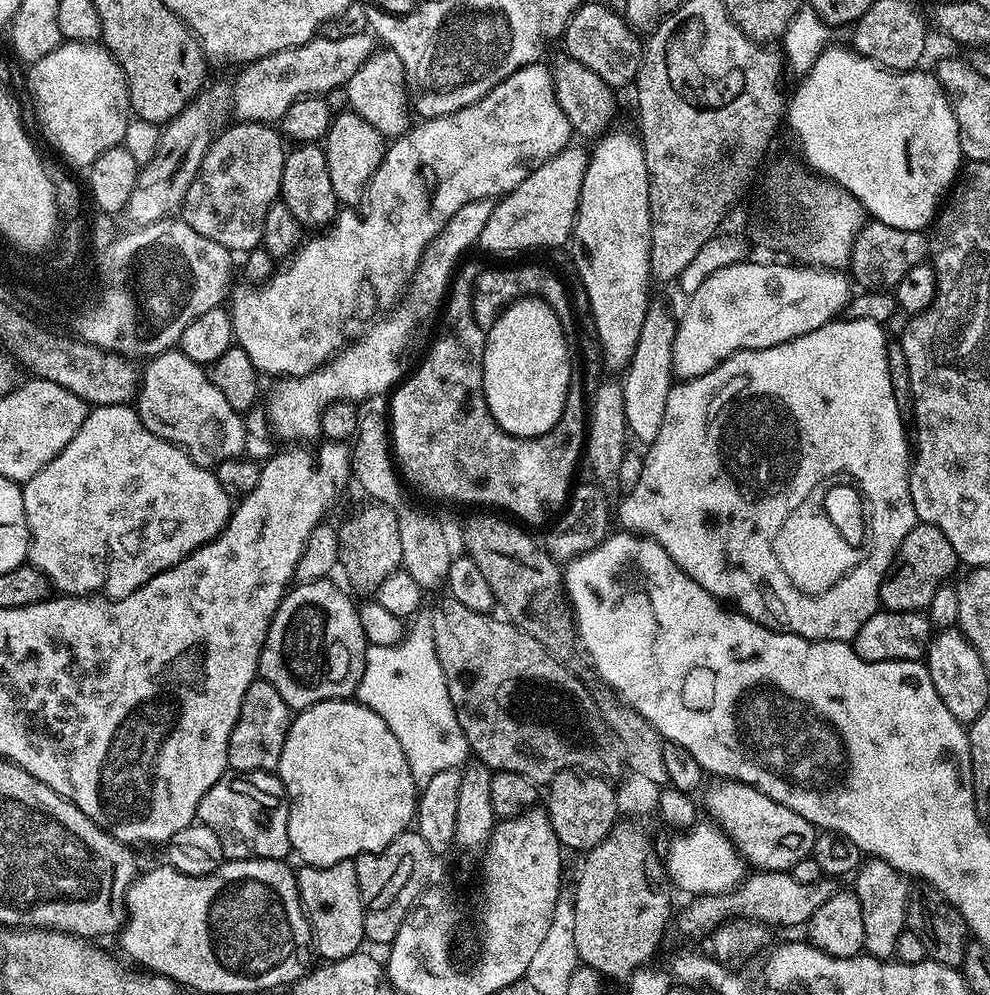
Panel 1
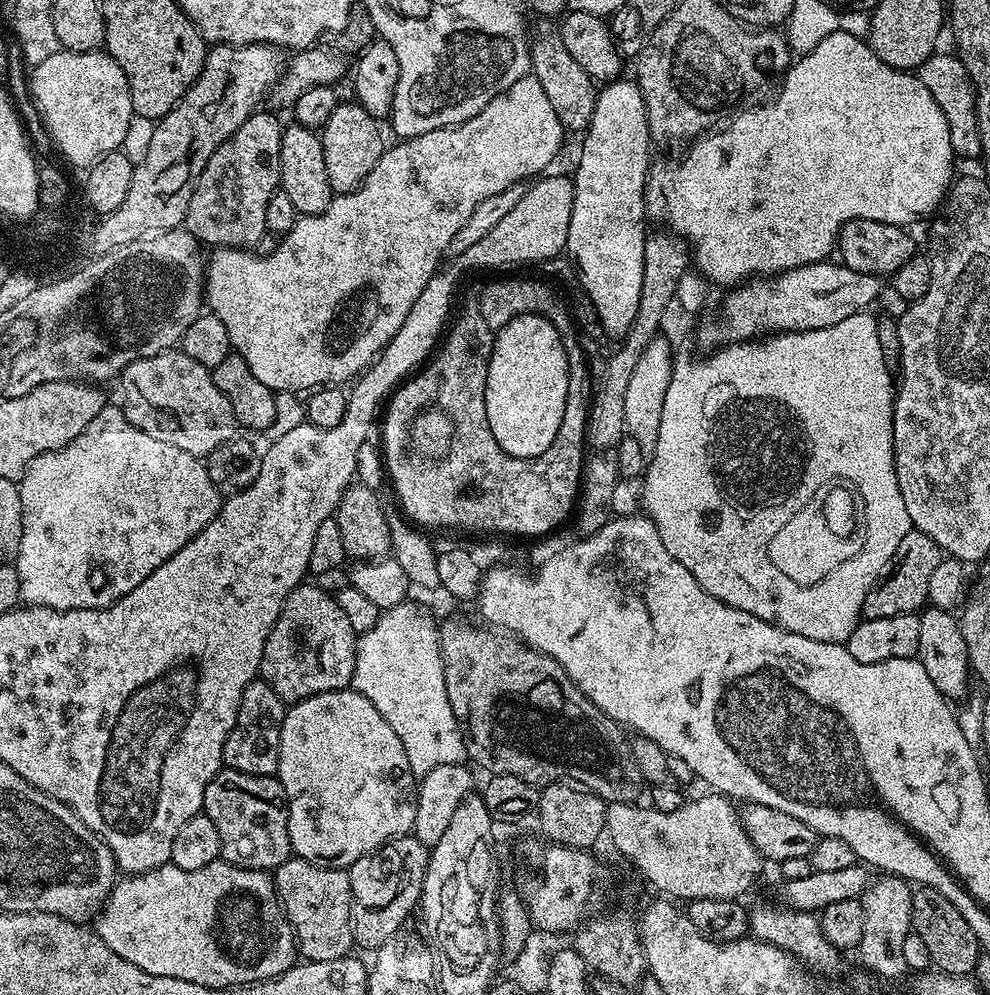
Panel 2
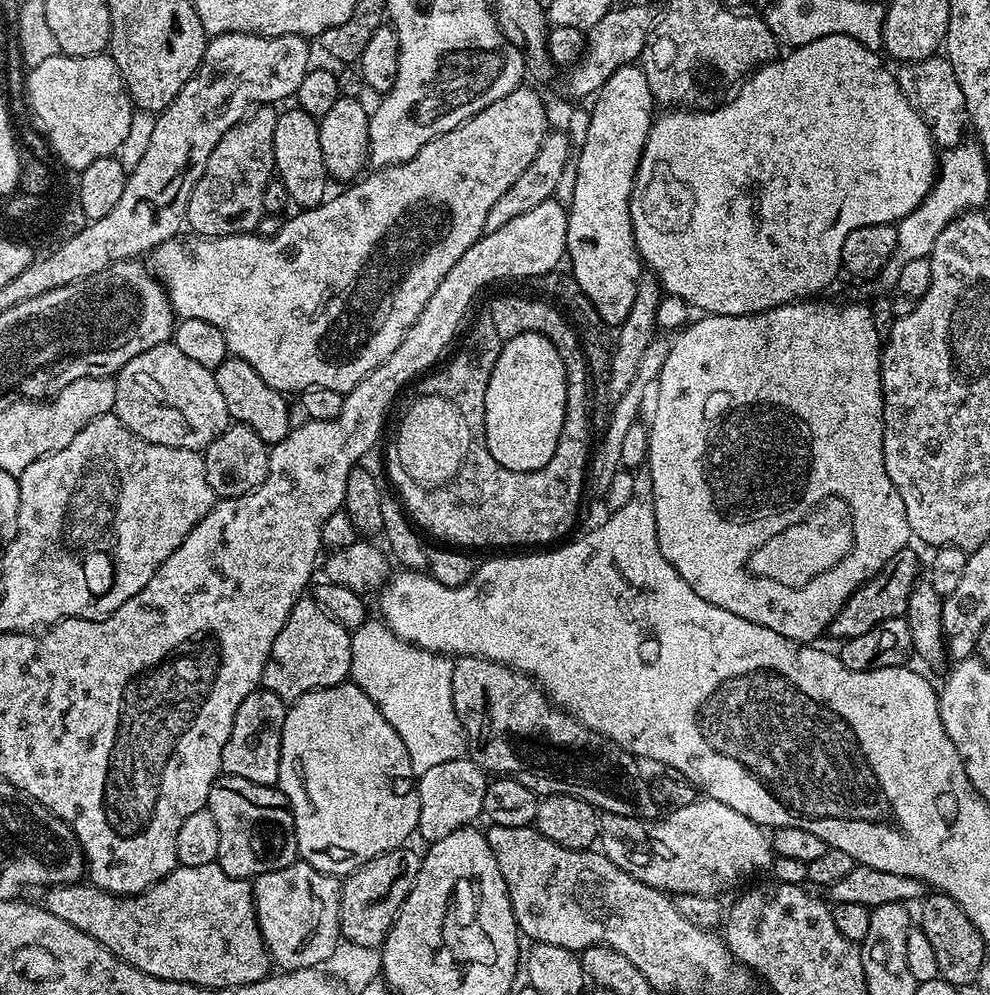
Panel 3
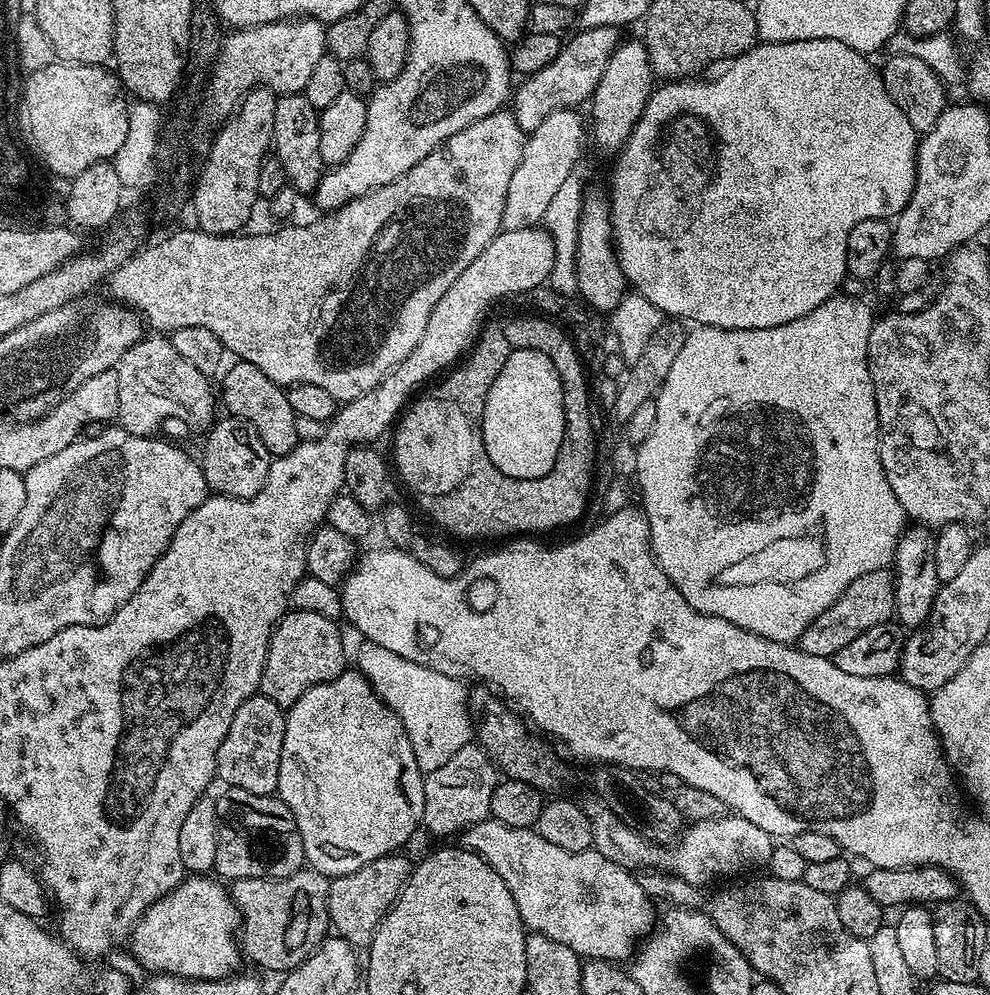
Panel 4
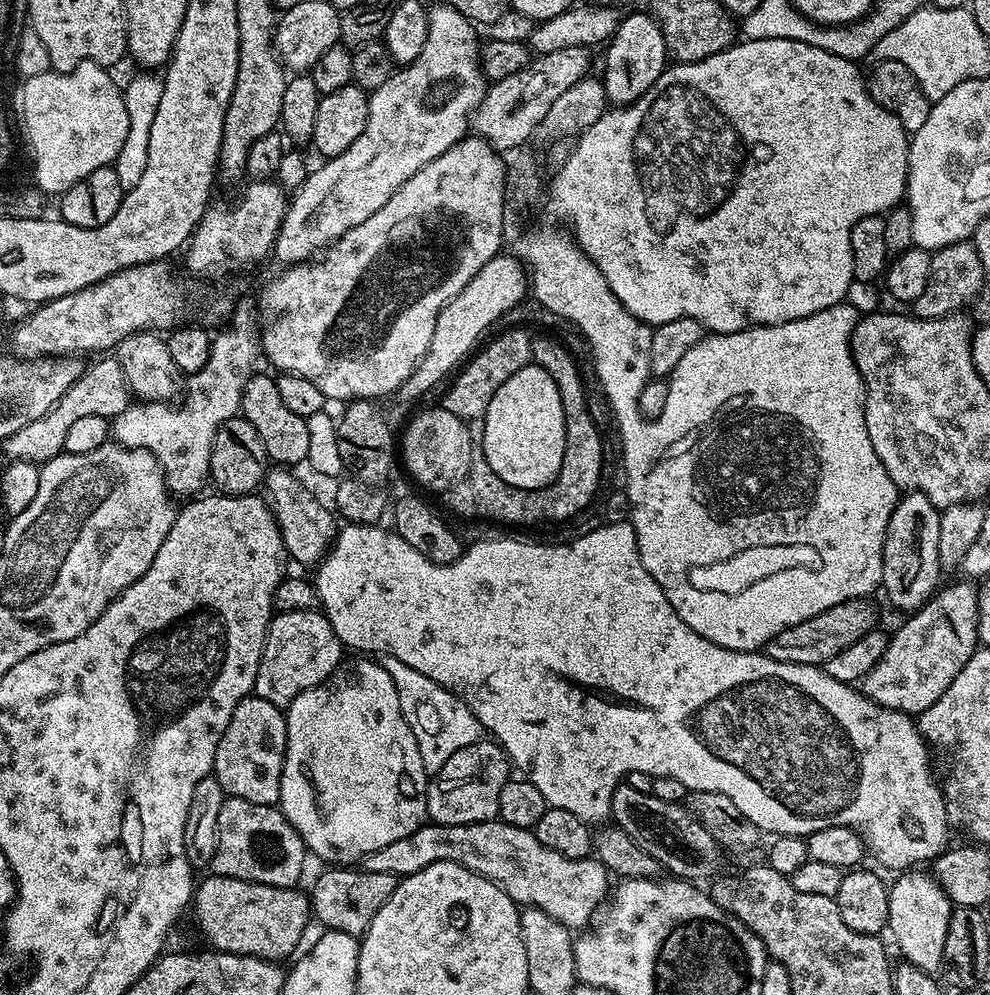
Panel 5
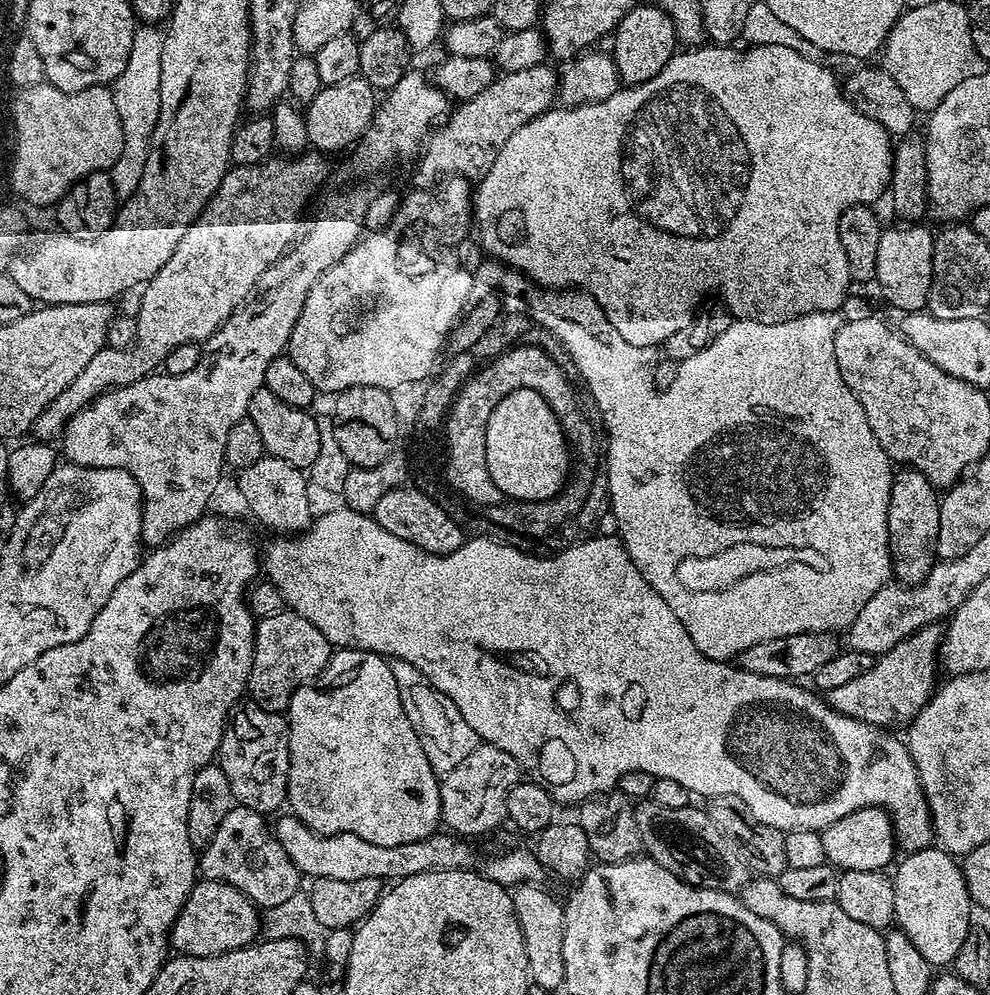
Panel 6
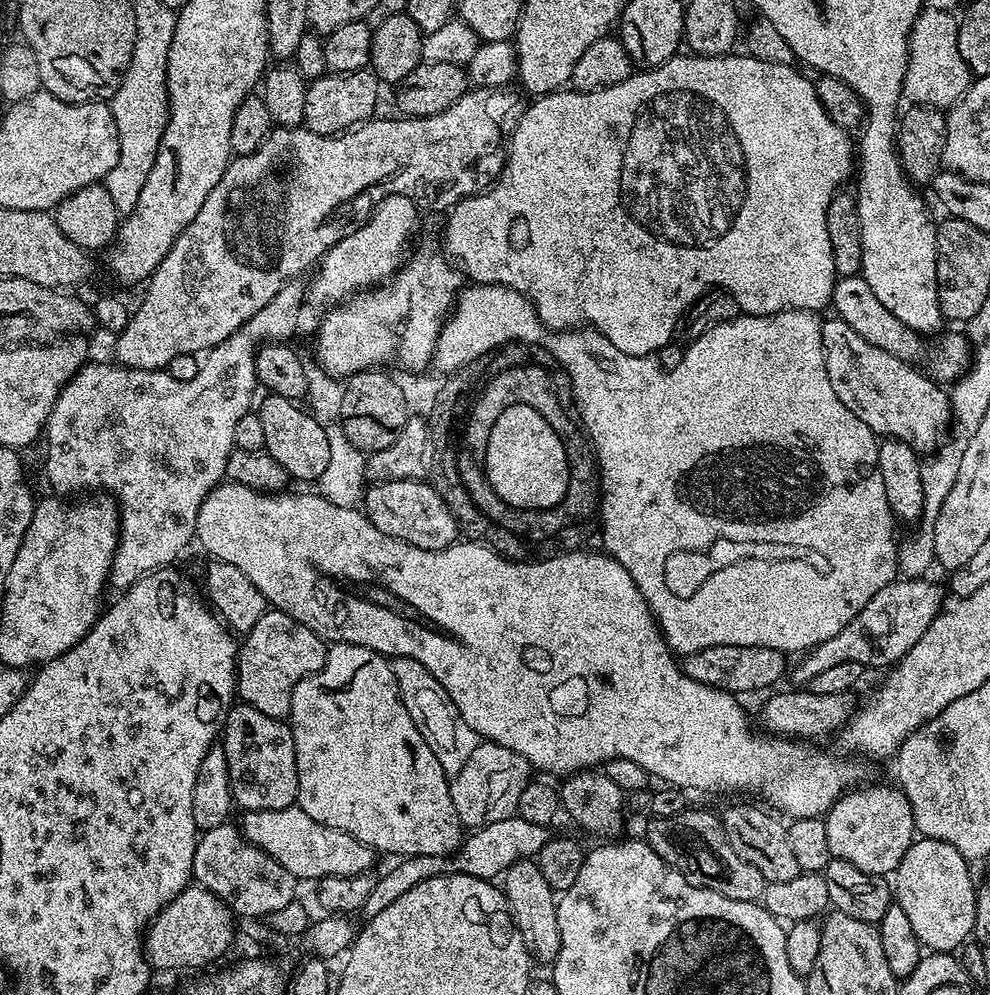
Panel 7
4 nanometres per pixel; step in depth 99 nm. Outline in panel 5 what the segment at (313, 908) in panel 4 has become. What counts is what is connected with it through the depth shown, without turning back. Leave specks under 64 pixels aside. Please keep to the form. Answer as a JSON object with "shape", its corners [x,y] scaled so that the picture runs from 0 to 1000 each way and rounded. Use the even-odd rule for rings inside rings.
{"shape":[[[210,878],[206,885],[199,887],[196,892],[196,914],[198,913],[198,929],[202,932],[202,937],[211,945],[213,952],[219,957],[234,957],[237,961],[262,961],[265,965],[274,965],[276,967],[286,966],[286,961],[291,961],[303,949],[303,944],[307,941],[307,936],[311,933],[311,921],[313,925],[313,905],[310,899],[307,901],[303,894],[299,892],[278,892],[272,888],[258,888],[257,886],[248,886],[240,882],[232,882],[231,880],[220,880]]]}

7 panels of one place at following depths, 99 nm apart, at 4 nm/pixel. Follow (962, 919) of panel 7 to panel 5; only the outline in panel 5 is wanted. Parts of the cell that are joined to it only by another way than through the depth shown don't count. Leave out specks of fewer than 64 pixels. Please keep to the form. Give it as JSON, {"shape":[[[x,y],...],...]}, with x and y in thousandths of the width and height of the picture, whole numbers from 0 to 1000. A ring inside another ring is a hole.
{"shape":[[[913,874],[897,893],[899,919],[896,936],[918,969],[942,979],[951,976],[956,955],[956,935],[960,935],[960,923],[964,912],[962,905],[952,894],[946,884],[933,874]]]}

